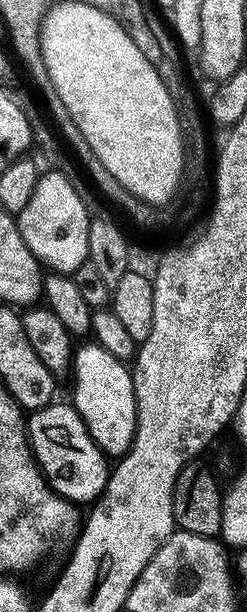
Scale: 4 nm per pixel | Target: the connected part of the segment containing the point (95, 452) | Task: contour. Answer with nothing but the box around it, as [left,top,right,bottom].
[27,406,109,506]

